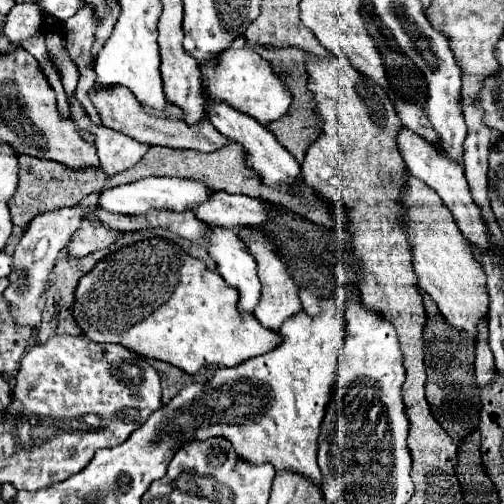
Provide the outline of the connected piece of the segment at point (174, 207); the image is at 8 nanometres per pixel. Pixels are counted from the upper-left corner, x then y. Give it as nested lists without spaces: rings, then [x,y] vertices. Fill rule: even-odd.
[[[148,177],[136,183],[128,183],[128,185],[120,185],[120,187],[112,187],[106,189],[100,199],[98,205],[104,207],[110,213],[118,213],[118,215],[146,215],[152,209],[166,209],[166,211],[192,211],[194,207],[198,207],[198,203],[204,203],[206,199],[210,199],[214,193],[214,189],[210,189],[204,181],[200,179],[180,179],[180,177]]]

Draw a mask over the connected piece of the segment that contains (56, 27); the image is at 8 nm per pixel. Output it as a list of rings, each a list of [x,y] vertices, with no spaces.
[[[44,17],[42,21],[42,27],[40,27],[42,33],[58,33],[58,35],[64,35],[64,23],[58,21],[56,17]]]

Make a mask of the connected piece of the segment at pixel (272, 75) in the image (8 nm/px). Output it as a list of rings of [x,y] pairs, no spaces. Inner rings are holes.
[[[226,49],[220,57],[212,61],[212,67],[204,67],[204,95],[206,101],[224,101],[234,109],[258,119],[258,123],[268,125],[280,117],[284,117],[290,109],[292,95],[288,87],[282,83],[280,75],[272,69],[272,65],[262,59],[254,49]]]

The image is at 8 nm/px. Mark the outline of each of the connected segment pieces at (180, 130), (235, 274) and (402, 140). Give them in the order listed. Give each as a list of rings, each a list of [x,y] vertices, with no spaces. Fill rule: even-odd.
[[[102,87],[98,91],[90,91],[88,93],[90,101],[96,105],[96,109],[102,115],[102,125],[120,131],[140,143],[148,143],[148,145],[162,145],[162,147],[176,147],[176,149],[194,149],[194,151],[218,151],[220,147],[228,145],[230,139],[220,135],[220,131],[216,131],[210,123],[210,119],[206,119],[204,123],[198,123],[196,127],[188,127],[182,121],[168,121],[168,119],[158,119],[150,113],[146,113],[142,109],[142,105],[136,101],[136,97],[126,89],[126,87]]]
[[[212,225],[206,237],[206,251],[214,259],[224,281],[240,291],[240,309],[254,311],[260,299],[256,261],[236,235],[238,227]]]
[[[404,127],[404,129],[400,131],[400,135],[398,135],[398,147],[400,147],[400,153],[402,153],[402,159],[404,159],[404,163],[406,163],[408,173],[410,173],[412,177],[424,181],[428,187],[432,187],[432,189],[440,195],[440,199],[444,201],[444,205],[452,211],[452,215],[454,215],[454,219],[456,219],[456,223],[458,223],[458,227],[460,227],[460,231],[464,233],[464,237],[466,237],[468,241],[472,241],[472,243],[478,247],[480,255],[486,255],[486,253],[488,253],[488,245],[490,245],[490,239],[486,239],[486,237],[488,237],[488,225],[486,225],[486,221],[484,221],[484,217],[482,217],[480,205],[478,205],[478,203],[472,199],[472,195],[470,195],[470,187],[468,187],[468,183],[466,183],[466,177],[464,177],[462,167],[460,167],[458,163],[454,163],[454,161],[444,159],[444,157],[436,151],[434,145],[430,145],[426,139],[422,139],[420,135],[412,133],[412,131],[406,129],[406,127]]]

